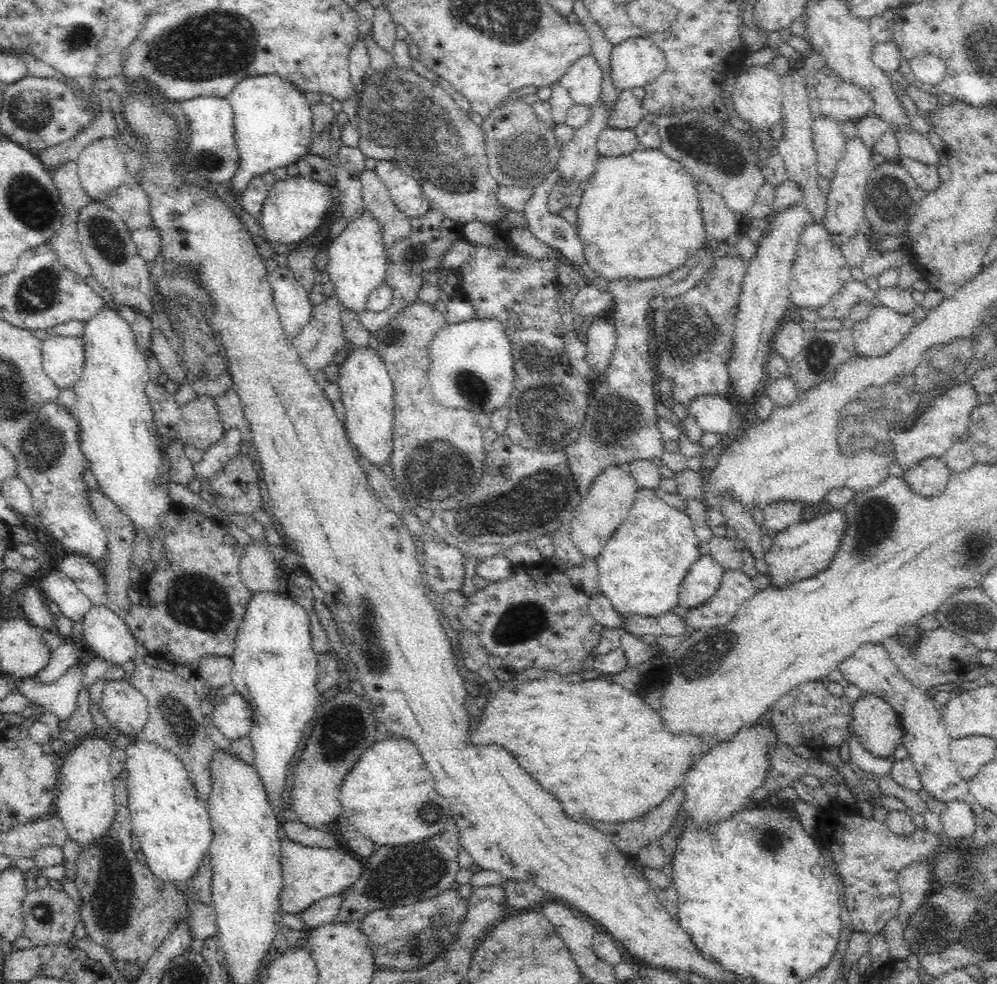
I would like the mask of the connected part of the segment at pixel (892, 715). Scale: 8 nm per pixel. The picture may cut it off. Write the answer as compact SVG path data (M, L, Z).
M863 693L853 702L851 714L854 733L870 754L889 758L893 756L897 746L903 745L904 727L902 727L898 713L892 709L892 705L886 702L886 699L874 693Z

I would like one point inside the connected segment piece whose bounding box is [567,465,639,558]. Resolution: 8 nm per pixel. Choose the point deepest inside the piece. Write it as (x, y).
(598, 515)

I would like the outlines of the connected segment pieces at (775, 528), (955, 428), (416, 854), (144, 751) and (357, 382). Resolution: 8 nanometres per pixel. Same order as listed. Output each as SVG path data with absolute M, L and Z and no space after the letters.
M776 501L763 508L765 522L769 532L775 535L788 526L800 523L805 503L800 501Z
M958 383L949 387L930 406L923 410L922 414L909 428L900 432L893 431L887 436L894 442L894 451L897 460L896 464L902 469L910 470L914 464L918 464L924 458L941 458L954 444L960 440L963 434L967 434L970 422L970 412L981 402L978 400L978 393L972 387L972 383Z
M444 829L444 832L420 842L376 847L367 860L363 861L361 877L342 893L344 900L336 922L359 923L366 914L383 906L406 906L434 898L441 892L455 887L456 874L460 870L458 865L460 845L459 830Z
M132 740L125 753L125 769L129 772L126 805L131 814L132 834L138 837L146 865L156 878L177 882L183 888L208 854L213 837L206 802L198 799L196 787L178 755L164 746Z
M369 345L350 349L345 360L339 364L337 383L346 409L344 427L350 444L356 453L373 464L379 467L389 464L392 454L394 385L382 357Z

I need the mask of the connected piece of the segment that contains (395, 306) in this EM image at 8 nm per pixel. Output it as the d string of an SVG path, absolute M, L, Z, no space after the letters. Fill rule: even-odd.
M430 209L424 216L408 218L411 224L410 234L404 238L395 240L393 245L386 249L386 272L385 281L392 287L393 299L388 308L380 312L364 311L358 317L362 325L370 332L377 331L391 318L394 318L402 307L416 301L418 292L425 283L422 274L424 272L440 272L444 254L456 240L463 240L463 224L444 216L438 209Z

